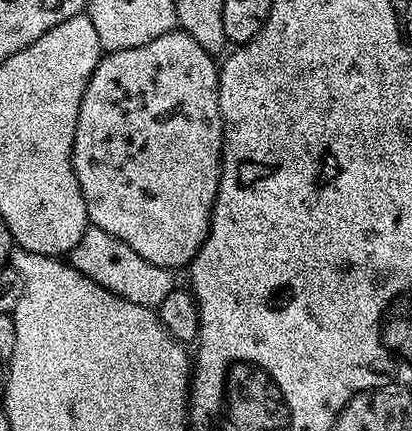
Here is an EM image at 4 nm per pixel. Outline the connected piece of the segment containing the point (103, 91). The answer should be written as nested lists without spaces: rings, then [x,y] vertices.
[[[175,31],[168,35],[160,35],[160,39],[152,39],[152,43],[144,43],[144,47],[128,47],[128,51],[106,53],[99,61],[96,71],[92,71],[92,79],[84,91],[84,99],[80,103],[80,115],[76,123],[76,139],[74,140],[74,174],[80,183],[80,191],[84,195],[84,203],[88,211],[88,219],[93,228],[108,231],[108,235],[116,235],[120,243],[128,243],[140,259],[148,259],[148,263],[156,263],[156,267],[178,271],[178,268],[189,266],[194,256],[200,251],[204,239],[210,233],[210,216],[214,210],[214,200],[218,190],[218,180],[222,170],[222,116],[220,115],[220,99],[218,98],[218,70],[214,65],[215,58],[192,35]]]

